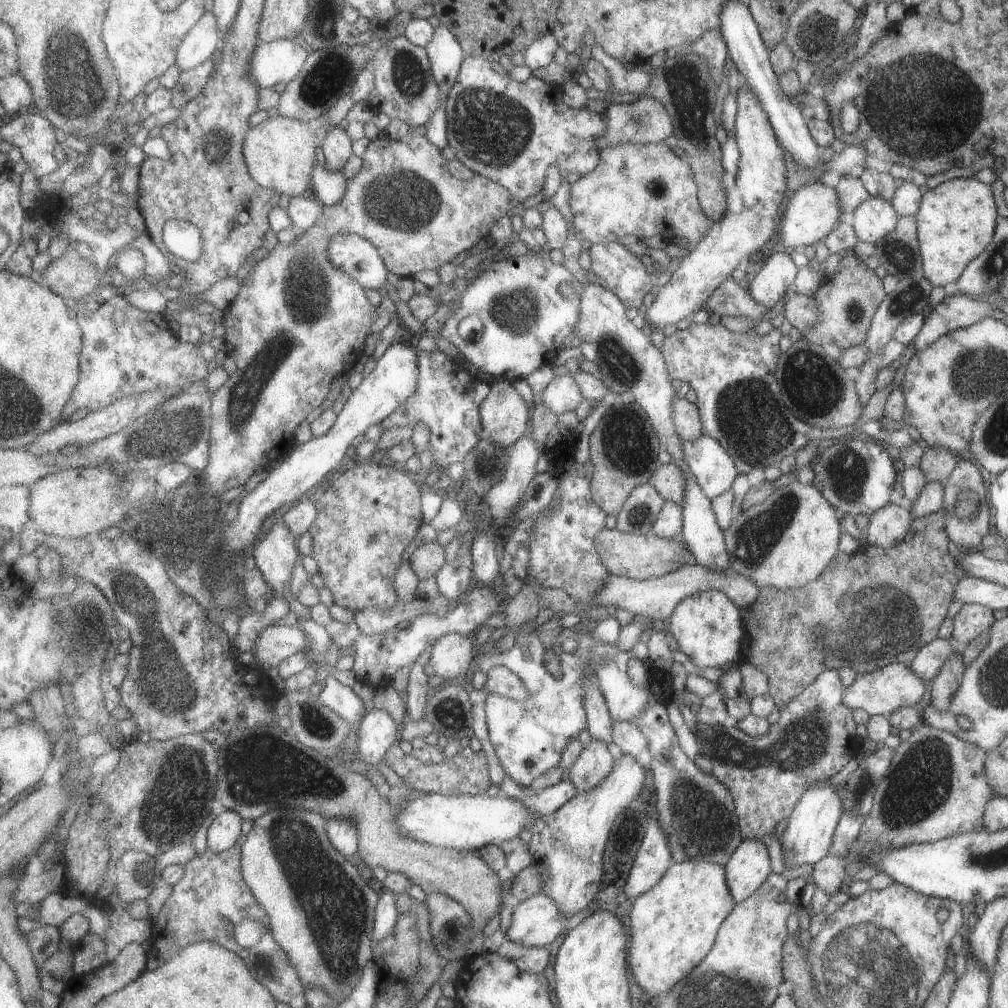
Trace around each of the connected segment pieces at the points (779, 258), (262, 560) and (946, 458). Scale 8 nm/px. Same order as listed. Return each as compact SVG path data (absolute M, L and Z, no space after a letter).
M781 250L769 252L769 256L765 256L761 264L761 270L755 274L749 286L745 286L745 290L755 304L773 308L787 292L787 288L791 288L799 270L793 266L791 258L787 258L787 254Z
M285 510L281 512L279 518L273 520L269 530L263 530L259 542L251 548L255 554L255 562L267 582L271 584L271 590L275 592L277 598L283 586L291 580L293 576L293 566L297 562L297 546L295 546L295 532L285 520Z
M927 448L919 460L919 468L923 472L925 482L937 482L937 484L947 480L947 476L951 474L951 470L955 470L957 464L959 458L945 448Z

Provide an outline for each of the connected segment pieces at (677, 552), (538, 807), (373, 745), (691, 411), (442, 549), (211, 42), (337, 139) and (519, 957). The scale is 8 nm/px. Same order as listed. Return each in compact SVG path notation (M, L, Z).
M617 528L603 530L603 534L599 534L599 554L603 556L607 570L611 570L611 576L629 578L629 580L637 580L637 582L667 576L671 572L683 570L685 566L697 564L695 550L691 550L691 546L685 540L679 540L679 538L663 540L663 538L653 536L653 534L649 534L649 536L625 534Z
M565 778L557 786L551 786L543 794L527 794L527 802L535 806L535 814L543 820L547 814L555 814L561 806L565 806L573 796L577 794L577 786L571 782L571 778Z
M375 708L367 714L359 738L359 754L369 768L377 766L381 758L387 758L387 752L401 742L403 724L395 720L393 714L389 714L383 708Z
M673 392L671 398L671 422L681 440L693 440L703 434L703 424L697 412L697 406L685 398L679 398L679 392Z
M435 538L435 540L423 542L417 550L413 550L413 556L409 560L419 580L435 578L439 574L439 570L447 564L447 548L449 546L445 542L441 544Z
M207 12L203 16L203 22L199 22L199 26L195 26L191 34L187 34L183 46L179 46L179 56L175 60L175 66L181 70L181 74L195 70L207 60L211 60L217 50L223 50L223 46L225 40L217 30L217 20L213 12Z
M333 128L327 138L323 140L323 150L325 150L325 168L327 172L343 172L347 160L353 154L353 144L345 132L345 128Z
M509 938L499 948L497 954L501 954L501 956L509 958L511 962L519 964L519 968L523 968L523 972L529 972L529 974L543 974L549 966L549 958L551 958L549 948L523 946L523 944L511 942Z

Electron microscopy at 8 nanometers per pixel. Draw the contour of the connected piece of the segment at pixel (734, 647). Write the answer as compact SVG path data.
M701 592L685 598L675 614L671 616L671 634L677 638L677 648L699 668L723 668L739 660L739 650L743 642L741 632L741 610L735 608L727 596L721 592Z

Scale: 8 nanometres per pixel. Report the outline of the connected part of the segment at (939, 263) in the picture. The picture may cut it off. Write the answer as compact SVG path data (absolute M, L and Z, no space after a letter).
M951 178L931 190L927 190L921 196L921 204L919 210L915 212L915 222L917 222L917 246L919 246L919 256L921 256L921 276L927 280L927 284L931 288L947 288L949 284L953 284L959 274L963 272L963 268L977 258L985 246L991 242L991 236L995 234L995 226L997 226L997 208L993 202L993 194L989 190L989 186L979 184L973 178Z

